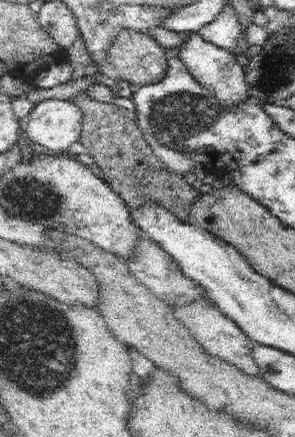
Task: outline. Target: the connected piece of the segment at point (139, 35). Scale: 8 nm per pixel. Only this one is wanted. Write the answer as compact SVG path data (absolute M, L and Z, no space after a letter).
M123 27L118 35L111 40L105 58L114 67L116 77L120 76L121 80L126 80L137 88L162 80L167 72L165 48L158 45L158 42L148 32L138 31L130 27Z

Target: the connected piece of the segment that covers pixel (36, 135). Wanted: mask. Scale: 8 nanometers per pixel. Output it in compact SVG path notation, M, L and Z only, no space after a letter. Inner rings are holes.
M48 97L46 100L36 103L35 107L30 111L26 131L32 144L42 145L49 149L50 152L68 153L69 146L79 141L82 122L82 111L72 99Z

